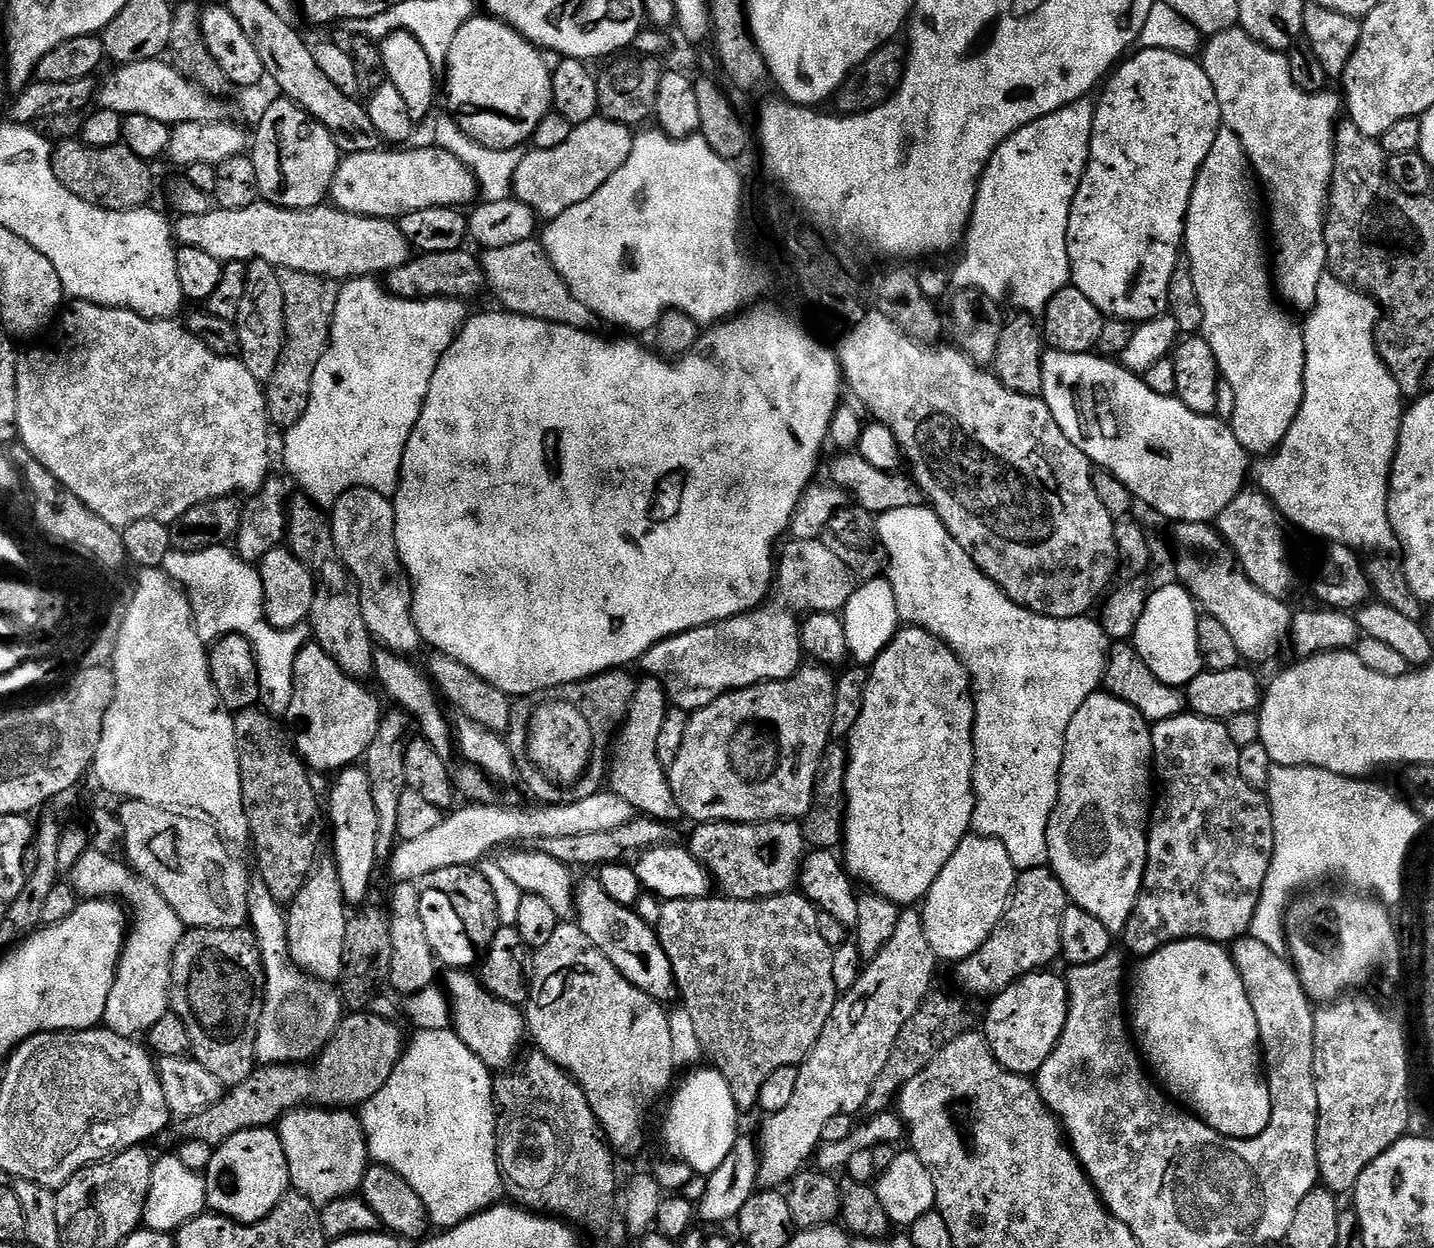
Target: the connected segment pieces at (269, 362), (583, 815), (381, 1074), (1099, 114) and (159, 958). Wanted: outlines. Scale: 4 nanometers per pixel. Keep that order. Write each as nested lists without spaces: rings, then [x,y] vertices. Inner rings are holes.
[[[249,260],[247,266],[246,291],[242,294],[242,302],[234,321],[240,343],[238,359],[244,363],[246,370],[250,370],[250,374],[254,374],[256,380],[267,382],[274,374],[284,349],[286,306],[282,298],[282,282],[280,272],[270,262]]]
[[[601,790],[590,798],[584,798],[582,802],[574,804],[546,804],[543,806],[532,806],[536,808],[496,808],[497,806],[477,805],[457,807],[451,814],[445,815],[434,830],[422,834],[418,838],[397,843],[390,859],[387,861],[388,868],[392,871],[393,881],[396,882],[420,882],[426,874],[434,874],[434,870],[446,870],[446,866],[476,866],[485,859],[491,848],[499,844],[510,846],[514,840],[527,842],[538,838],[566,838],[574,834],[598,834],[602,830],[618,830],[618,826],[626,826],[632,823],[634,813],[630,802],[618,798],[611,790]]]
[[[367,1011],[345,1015],[332,1035],[332,1041],[311,1066],[270,1064],[257,1067],[246,1078],[246,1082],[227,1089],[217,1104],[210,1105],[197,1117],[181,1119],[176,1124],[177,1128],[169,1127],[166,1136],[180,1142],[201,1140],[219,1146],[242,1130],[272,1128],[295,1108],[359,1109],[370,1102],[370,1098],[374,1098],[382,1086],[386,1086],[406,1040],[398,1025],[380,1016],[368,1015]]]
[[[1145,48],[1137,53],[1137,56],[1129,55],[1107,77],[1106,83],[1103,85],[1103,88],[1105,87],[1104,93],[1101,94],[1100,100],[1095,101],[1096,113],[1094,114],[1094,130],[1090,138],[1088,165],[1084,171],[1082,182],[1072,199],[1070,222],[1068,223],[1068,257],[1072,271],[1071,287],[1082,290],[1082,294],[1086,294],[1086,298],[1090,298],[1090,302],[1094,302],[1094,306],[1098,306],[1098,310],[1105,318],[1129,322],[1155,320],[1156,317],[1163,316],[1168,311],[1170,278],[1178,263],[1176,255],[1181,255],[1182,252],[1184,223],[1188,217],[1188,207],[1198,178],[1198,170],[1202,170],[1202,162],[1206,162],[1206,154],[1210,154],[1210,146],[1214,146],[1214,138],[1218,138],[1222,127],[1218,94],[1214,94],[1214,85],[1210,83],[1210,78],[1206,78],[1206,70],[1199,59],[1161,48]]]
[[[144,890],[136,909],[130,912],[130,931],[127,933],[120,964],[116,968],[114,986],[106,1002],[103,1023],[114,1034],[129,1038],[143,1037],[170,1011],[172,994],[172,959],[178,942],[185,934],[185,926],[174,910],[157,896],[155,891]]]

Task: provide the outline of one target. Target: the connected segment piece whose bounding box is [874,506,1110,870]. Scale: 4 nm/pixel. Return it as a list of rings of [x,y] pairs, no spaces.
[[[906,506],[906,510],[890,510],[879,513],[874,520],[874,531],[880,538],[881,546],[884,547],[886,572],[888,568],[886,579],[892,585],[896,595],[901,621],[905,625],[921,628],[929,632],[931,636],[938,637],[960,659],[961,666],[968,673],[972,702],[976,707],[976,717],[972,722],[972,745],[974,746],[972,792],[976,795],[972,828],[975,835],[989,836],[992,840],[1002,842],[1002,846],[1006,846],[1006,850],[1010,854],[1010,862],[1014,862],[1017,870],[1045,867],[1048,864],[1048,823],[1052,817],[1054,806],[1059,802],[1059,778],[1067,727],[1070,726],[1070,718],[1074,718],[1074,714],[1078,714],[1078,706],[1082,706],[1082,702],[1086,702],[1086,698],[1090,698],[1101,687],[1110,651],[1110,641],[1107,634],[1102,630],[1099,622],[1088,616],[1059,620],[1058,618],[1035,616],[1030,610],[1019,608],[993,580],[986,578],[976,569],[967,554],[954,542],[954,538],[946,530],[944,523],[940,521],[940,515],[930,506]]]

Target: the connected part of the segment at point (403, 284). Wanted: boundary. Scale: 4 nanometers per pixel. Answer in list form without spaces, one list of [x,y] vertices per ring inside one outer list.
[[[464,248],[446,250],[442,254],[416,254],[405,262],[400,268],[395,268],[387,273],[386,287],[394,296],[404,300],[430,300],[433,296],[445,296],[448,300],[471,301],[471,296],[476,296],[485,291],[484,270],[480,266],[477,253],[468,252]]]

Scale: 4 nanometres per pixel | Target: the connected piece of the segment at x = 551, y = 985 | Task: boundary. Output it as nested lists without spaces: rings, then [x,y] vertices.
[[[561,922],[550,942],[535,949],[532,989],[526,1005],[527,1035],[536,1043],[533,1045],[538,1051],[567,1072],[582,1094],[586,1094],[586,1102],[600,1124],[604,1139],[617,1153],[636,1152],[643,1146],[644,1119],[648,1111],[660,1099],[663,1101],[673,1087],[673,1043],[670,1042],[668,1015],[661,1001],[650,998],[650,994],[642,994],[638,986],[626,982],[626,978],[614,970],[614,962],[582,934],[580,925],[575,922]]]

